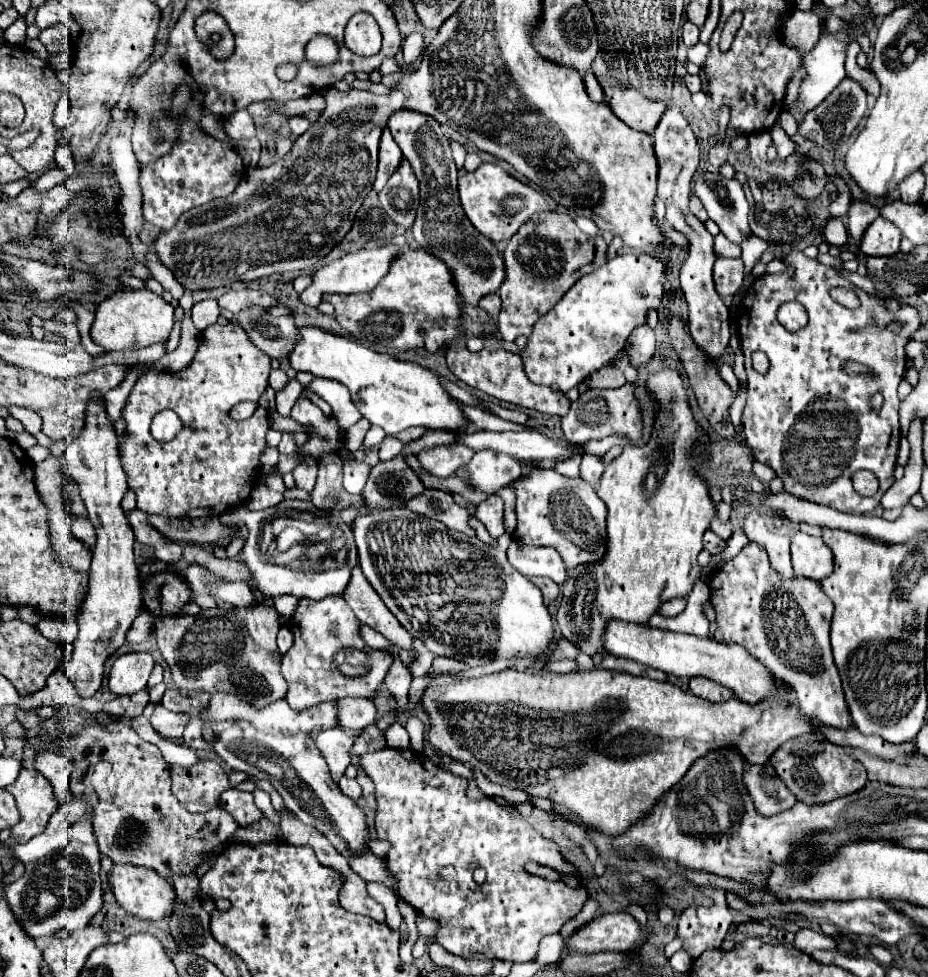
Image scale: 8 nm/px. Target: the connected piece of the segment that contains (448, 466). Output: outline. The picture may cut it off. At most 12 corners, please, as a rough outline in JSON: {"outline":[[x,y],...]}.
{"outline":[[462,443],[424,449],[416,455],[434,477],[450,477],[472,459]]}

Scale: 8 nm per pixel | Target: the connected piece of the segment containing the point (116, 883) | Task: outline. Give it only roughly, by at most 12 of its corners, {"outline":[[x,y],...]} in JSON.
{"outline":[[114,865],[108,883],[126,913],[170,917],[176,895],[156,871]]}

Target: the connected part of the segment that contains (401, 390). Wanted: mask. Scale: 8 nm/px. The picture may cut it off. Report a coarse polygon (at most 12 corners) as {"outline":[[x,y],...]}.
{"outline":[[318,325],[294,371],[336,379],[372,423],[460,431],[436,371]]}

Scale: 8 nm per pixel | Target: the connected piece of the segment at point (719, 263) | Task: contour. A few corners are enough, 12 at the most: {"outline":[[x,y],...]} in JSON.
{"outline":[[716,259],[714,283],[728,299],[742,287],[742,259]]}

